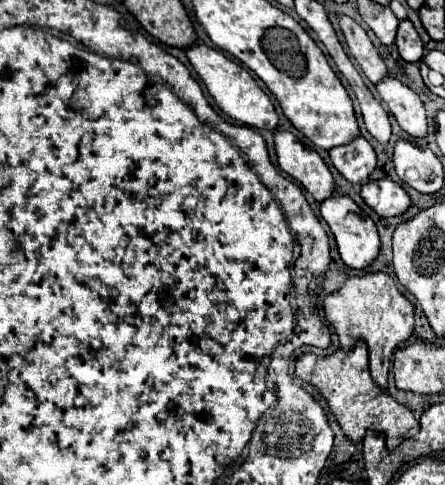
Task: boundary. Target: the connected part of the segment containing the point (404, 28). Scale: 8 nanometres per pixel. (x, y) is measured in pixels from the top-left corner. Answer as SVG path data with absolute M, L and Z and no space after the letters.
M403 19L399 23L395 45L399 49L399 55L409 63L417 63L425 55L423 43L421 43L421 39L419 39L419 35L417 35L417 31L409 19Z

